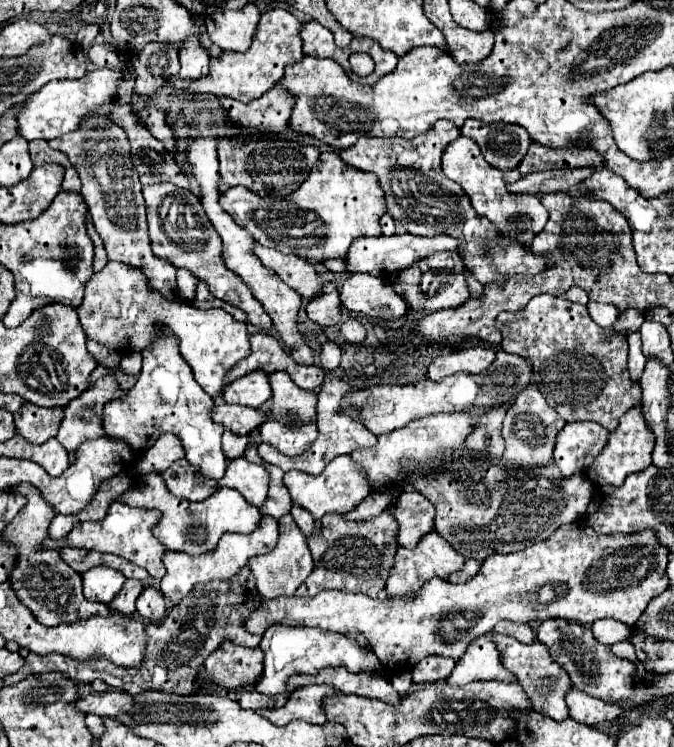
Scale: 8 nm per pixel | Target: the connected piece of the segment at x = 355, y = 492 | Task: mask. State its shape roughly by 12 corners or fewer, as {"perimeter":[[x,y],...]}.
{"perimeter":[[350,456],[320,476],[284,476],[292,502],[314,518],[348,514],[372,490]]}

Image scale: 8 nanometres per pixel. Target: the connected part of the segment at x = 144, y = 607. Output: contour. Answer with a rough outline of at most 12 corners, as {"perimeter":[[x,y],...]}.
{"perimeter":[[146,586],[136,610],[146,620],[166,616],[166,600],[160,590]]}

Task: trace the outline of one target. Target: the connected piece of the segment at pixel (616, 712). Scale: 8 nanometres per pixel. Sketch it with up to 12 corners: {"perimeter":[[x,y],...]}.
{"perimeter":[[574,688],[566,696],[570,718],[586,726],[614,720],[622,706],[604,704]]}

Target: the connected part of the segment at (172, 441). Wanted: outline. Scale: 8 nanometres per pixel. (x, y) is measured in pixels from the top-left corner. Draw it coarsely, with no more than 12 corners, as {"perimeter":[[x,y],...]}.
{"perimeter":[[167,432],[138,462],[138,472],[164,472],[186,452]]}

